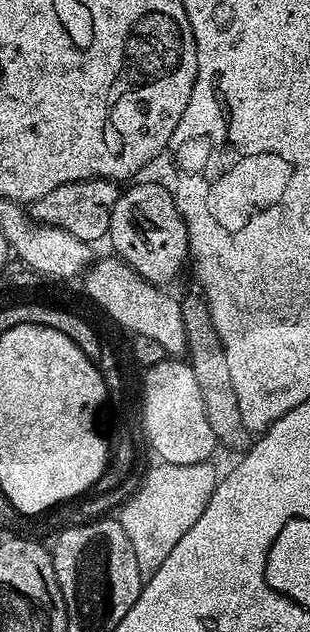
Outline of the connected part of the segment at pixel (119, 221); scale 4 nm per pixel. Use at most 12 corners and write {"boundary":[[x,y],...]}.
{"boundary":[[131,184],[107,243],[168,286],[190,260],[169,189]]}

